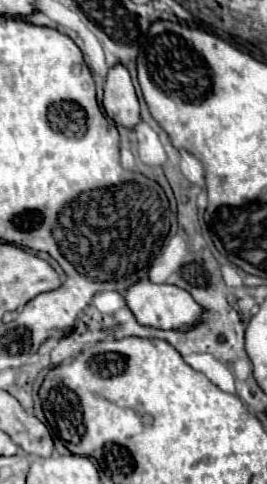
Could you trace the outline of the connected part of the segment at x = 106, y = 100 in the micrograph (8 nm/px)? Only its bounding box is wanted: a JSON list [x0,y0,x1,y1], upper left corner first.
[102,64,140,128]

